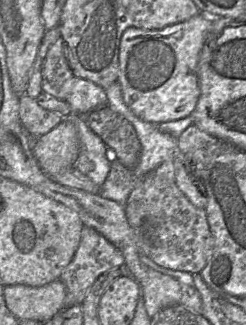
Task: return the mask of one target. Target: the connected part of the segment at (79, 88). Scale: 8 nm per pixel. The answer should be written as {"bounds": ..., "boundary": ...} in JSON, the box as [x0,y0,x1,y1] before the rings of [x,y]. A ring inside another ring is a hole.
{"bounds":[63,77,108,117],"boundary":[[[72,77],[63,86],[63,100],[66,101],[73,114],[85,117],[89,113],[107,107],[108,97],[106,90],[92,81]]]}

